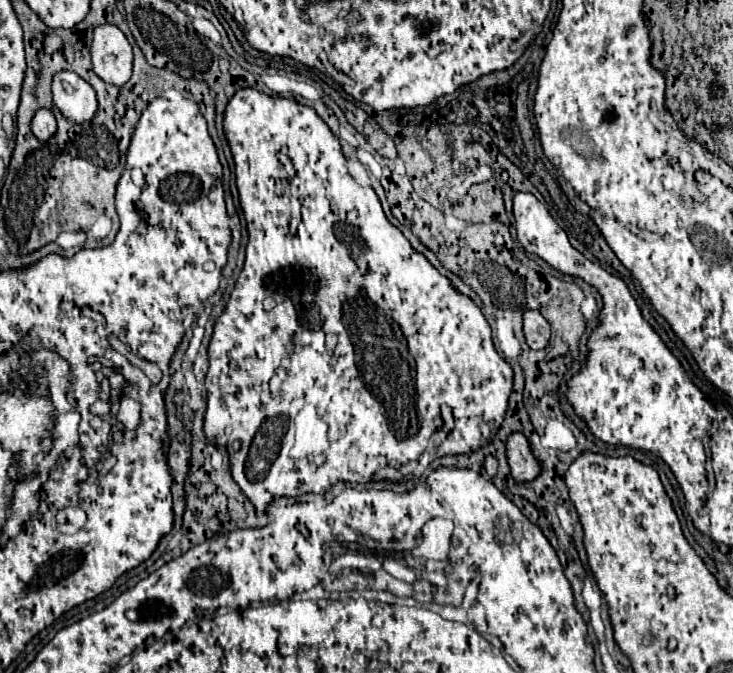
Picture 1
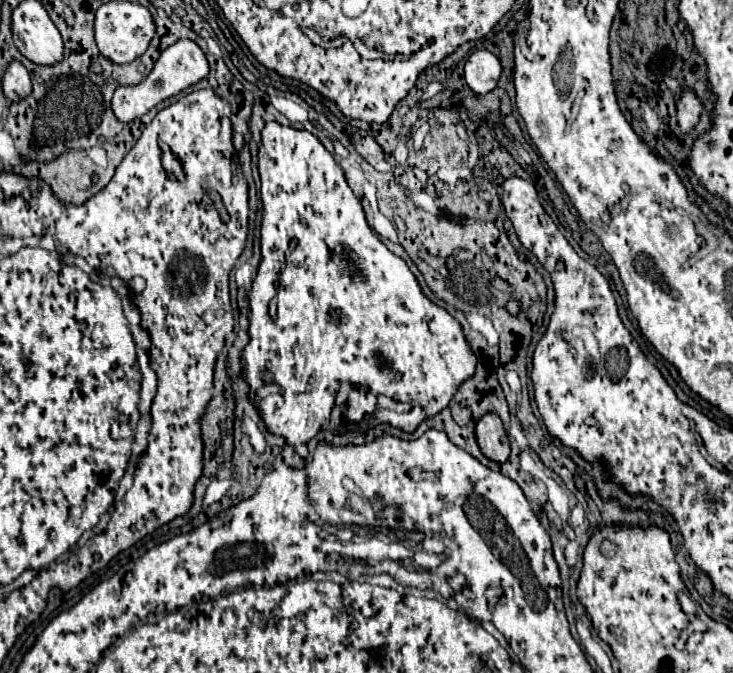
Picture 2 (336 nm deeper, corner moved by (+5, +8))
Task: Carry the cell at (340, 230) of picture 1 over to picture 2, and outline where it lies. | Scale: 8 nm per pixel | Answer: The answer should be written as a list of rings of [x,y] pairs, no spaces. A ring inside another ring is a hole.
[[[269,122],[265,124],[263,132],[261,132],[261,146],[259,146],[259,174],[261,174],[261,200],[263,200],[263,220],[261,220],[261,254],[263,260],[259,264],[259,272],[257,278],[249,290],[249,306],[251,306],[251,328],[249,328],[249,336],[251,342],[245,346],[243,350],[243,362],[247,366],[245,370],[245,380],[249,384],[252,393],[255,393],[261,386],[275,386],[275,392],[267,394],[261,398],[259,402],[259,412],[263,416],[265,426],[269,428],[269,432],[277,434],[277,436],[285,436],[287,442],[291,446],[297,448],[297,452],[301,456],[307,456],[307,442],[321,430],[325,428],[325,420],[329,420],[329,416],[333,414],[335,408],[335,396],[337,396],[337,388],[343,380],[351,382],[353,386],[363,386],[363,390],[353,390],[349,394],[349,408],[345,408],[345,416],[343,416],[343,424],[355,424],[361,422],[361,430],[373,428],[379,422],[389,422],[391,426],[397,426],[405,432],[413,432],[425,418],[435,416],[437,412],[441,412],[441,408],[447,408],[449,400],[453,398],[453,394],[457,392],[457,388],[469,378],[473,376],[473,368],[475,368],[475,360],[473,360],[473,352],[469,352],[469,344],[463,336],[463,328],[461,324],[443,308],[439,308],[437,304],[433,304],[429,298],[425,298],[425,294],[421,292],[415,276],[411,274],[411,270],[407,268],[405,260],[395,256],[379,238],[377,234],[369,228],[361,202],[353,196],[351,188],[347,186],[347,180],[343,176],[343,170],[339,168],[339,164],[333,160],[333,156],[325,150],[325,146],[319,142],[317,136],[313,136],[307,130],[295,130],[289,126],[281,126],[277,122]],[[381,396],[391,398],[395,402],[399,402],[401,406],[405,406],[405,412],[399,412],[399,408],[391,410],[391,408],[383,408],[381,406]]]

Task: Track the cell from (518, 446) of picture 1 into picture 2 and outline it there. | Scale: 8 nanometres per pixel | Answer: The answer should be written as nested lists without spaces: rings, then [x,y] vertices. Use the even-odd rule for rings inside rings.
[[[485,414],[475,426],[475,436],[481,452],[495,462],[505,462],[509,458],[509,438],[505,434],[503,422],[497,414]]]

